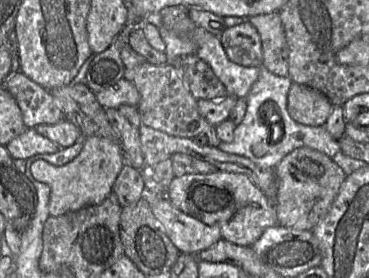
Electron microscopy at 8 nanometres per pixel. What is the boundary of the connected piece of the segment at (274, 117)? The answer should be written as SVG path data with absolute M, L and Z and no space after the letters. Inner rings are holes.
M263 65L259 67L260 73L248 95L245 97L247 108L245 116L234 130L234 140L230 143L221 141L219 149L229 154L244 156L264 169L275 169L278 163L289 153L301 147L308 147L334 157L340 151L340 145L332 137L325 125L307 126L297 123L287 110L287 96L292 80L286 76L278 76L267 70ZM265 142L267 151L263 156L255 156L252 146Z

